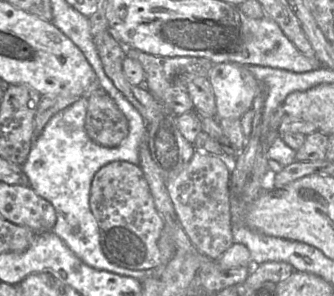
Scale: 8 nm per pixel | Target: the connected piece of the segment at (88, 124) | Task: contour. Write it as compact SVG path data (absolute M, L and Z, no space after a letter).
M102 88L86 95L85 130L89 138L104 147L119 146L129 134L127 117Z

